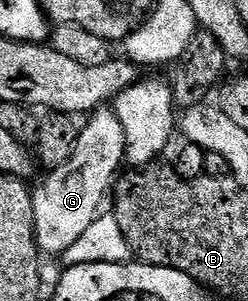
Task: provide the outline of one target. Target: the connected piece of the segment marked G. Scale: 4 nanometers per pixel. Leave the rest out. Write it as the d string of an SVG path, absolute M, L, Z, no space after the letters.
M114 108L96 109L82 122L73 155L61 167L50 170L47 178L34 186L33 219L35 238L40 254L61 255L88 230L89 225L99 217L103 200L108 200L113 186L120 176L127 156L125 131L121 119L117 119Z

